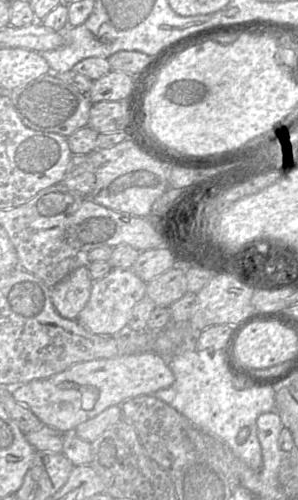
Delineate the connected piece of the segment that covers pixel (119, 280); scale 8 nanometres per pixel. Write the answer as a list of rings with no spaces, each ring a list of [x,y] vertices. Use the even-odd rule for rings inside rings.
[[[112,268],[104,277],[93,281],[89,300],[78,315],[78,321],[88,331],[100,335],[117,335],[126,331],[134,306],[145,296],[147,283],[131,269]]]

